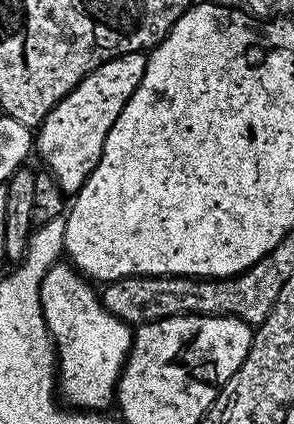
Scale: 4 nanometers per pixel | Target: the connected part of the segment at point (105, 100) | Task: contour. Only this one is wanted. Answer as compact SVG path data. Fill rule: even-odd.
M129 52L104 62L89 72L38 125L36 156L46 163L45 171L56 178L62 192L78 193L100 162L108 130L120 118L120 110L124 110L136 86L140 86L140 78L144 78L146 58L146 52Z

